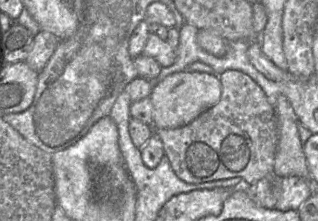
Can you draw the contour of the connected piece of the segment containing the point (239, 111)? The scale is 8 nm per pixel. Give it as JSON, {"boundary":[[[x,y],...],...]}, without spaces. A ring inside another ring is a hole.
{"boundary":[[[237,70],[220,74],[221,97],[217,104],[200,114],[189,124],[171,129],[154,129],[161,140],[164,155],[175,175],[189,184],[199,184],[233,177],[240,177],[253,184],[273,172],[278,144],[278,123],[274,107],[263,89],[248,75]]]}

